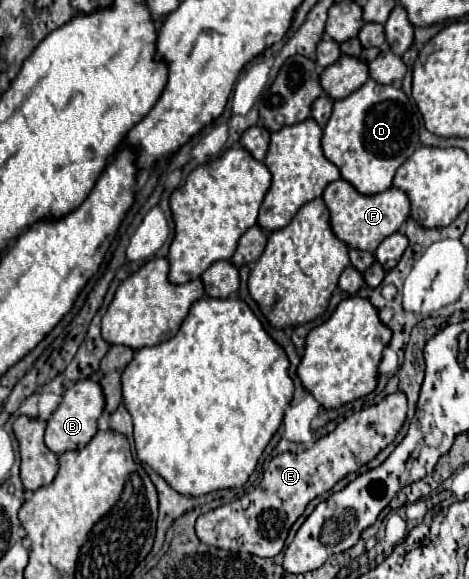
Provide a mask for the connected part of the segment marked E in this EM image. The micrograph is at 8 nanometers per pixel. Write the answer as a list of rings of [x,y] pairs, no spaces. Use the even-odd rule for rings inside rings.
[[[395,392],[395,394],[385,396],[381,402],[347,416],[331,434],[319,438],[309,450],[305,450],[301,454],[283,452],[283,454],[271,458],[271,462],[269,462],[269,466],[267,466],[267,470],[263,474],[263,480],[259,482],[259,486],[253,492],[249,492],[249,494],[241,496],[239,500],[229,502],[229,504],[221,506],[221,508],[215,508],[215,510],[211,510],[211,512],[207,512],[207,514],[197,518],[197,524],[195,524],[197,538],[203,544],[217,546],[217,548],[223,548],[223,550],[249,552],[249,554],[263,556],[263,558],[277,556],[281,552],[283,544],[285,544],[289,528],[303,514],[305,506],[313,498],[317,498],[319,494],[331,490],[343,476],[347,476],[351,472],[357,472],[359,466],[363,466],[369,460],[373,460],[387,444],[391,444],[393,438],[397,436],[397,432],[401,430],[401,426],[405,422],[405,416],[407,416],[407,398],[405,398],[403,392]]]

